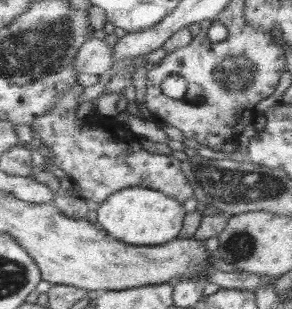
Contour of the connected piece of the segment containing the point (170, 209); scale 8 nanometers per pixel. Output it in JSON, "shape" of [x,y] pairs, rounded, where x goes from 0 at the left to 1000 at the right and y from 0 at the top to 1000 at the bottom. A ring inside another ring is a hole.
{"shape":[[[425,608],[380,631],[332,676],[332,718],[394,773],[466,796],[548,796],[606,773],[623,748],[637,683],[613,647],[531,608]]]}

